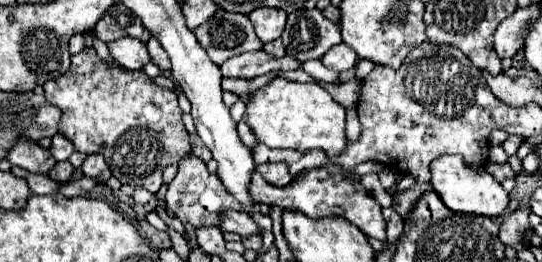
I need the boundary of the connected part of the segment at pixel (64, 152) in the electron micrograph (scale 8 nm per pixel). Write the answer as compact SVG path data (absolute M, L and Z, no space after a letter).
M58 133L58 135L52 137L50 153L52 153L52 157L54 157L56 161L66 161L66 159L74 153L74 145L72 145L66 137L62 137L62 135Z

